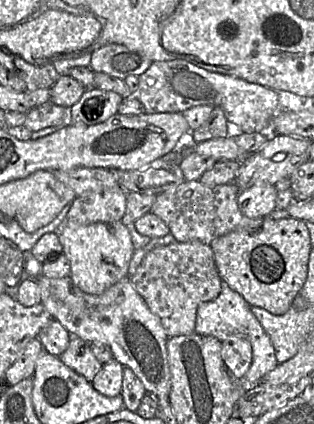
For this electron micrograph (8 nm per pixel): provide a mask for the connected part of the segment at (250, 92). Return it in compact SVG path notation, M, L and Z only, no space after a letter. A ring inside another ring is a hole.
M184 60L156 61L138 76L137 99L147 114L182 113L190 108L207 105L220 107L227 118L228 136L264 132L279 112L277 92L260 84L221 73L210 72Z

